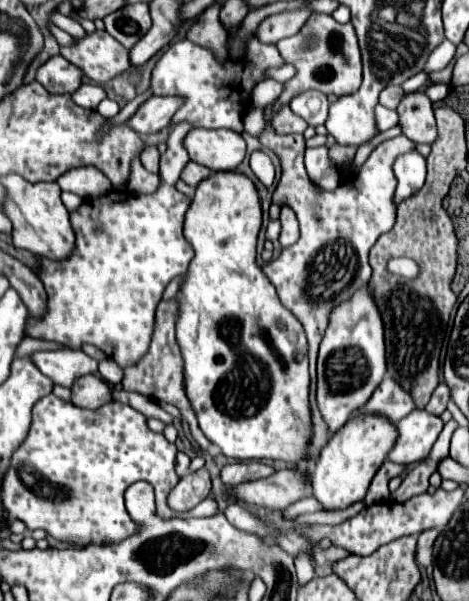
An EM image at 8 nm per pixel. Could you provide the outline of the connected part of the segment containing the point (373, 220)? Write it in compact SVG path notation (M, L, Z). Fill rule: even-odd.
M269 125L265 133L259 137L259 141L281 159L283 167L283 177L273 193L273 203L289 205L295 211L301 227L299 241L291 247L285 247L277 259L269 261L263 267L263 273L275 285L281 305L301 321L309 341L309 359L317 361L317 349L329 325L331 309L341 301L347 301L357 289L369 283L371 277L371 267L367 261L369 249L395 223L397 179L393 175L391 165L393 159L399 155L399 151L415 149L415 143L411 143L405 135L381 143L363 163L363 167L357 173L357 179L343 181L335 191L321 191L307 179L305 173L303 135L277 135ZM313 287L343 287L343 289L335 293L331 299L313 301L311 299Z

